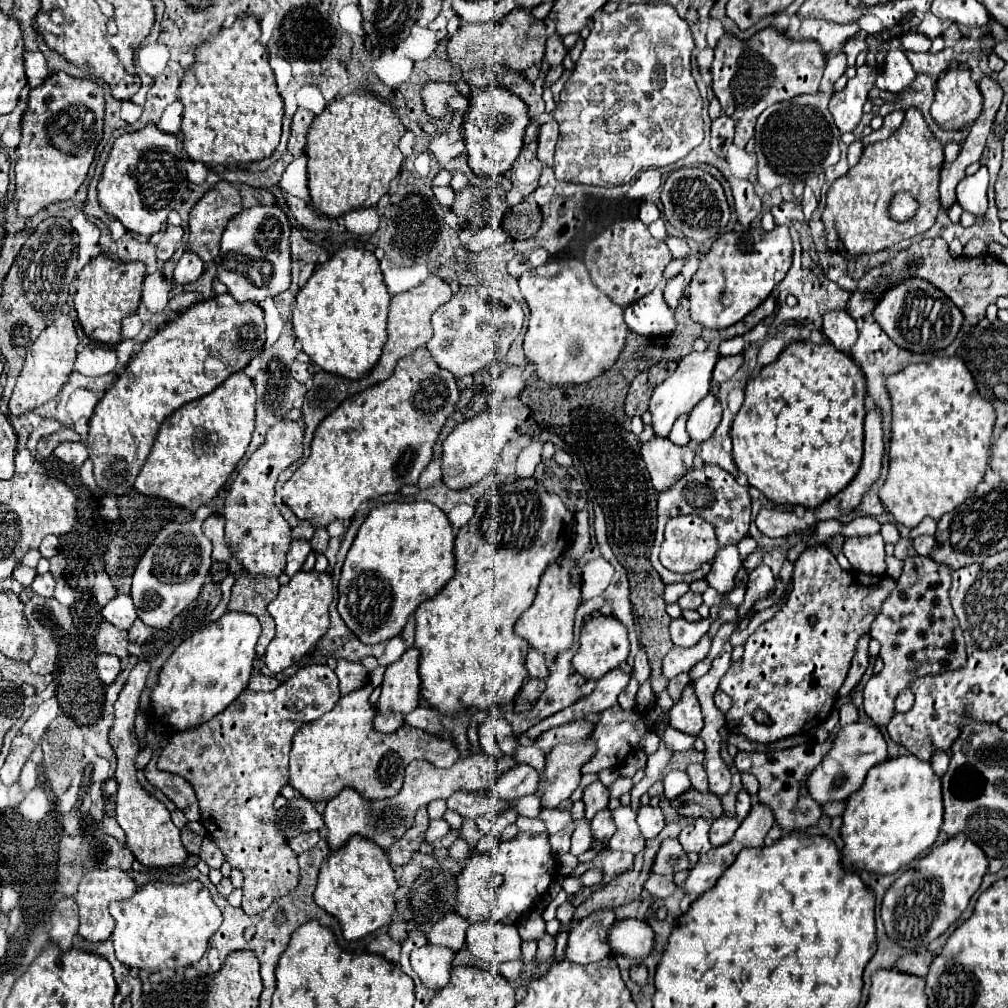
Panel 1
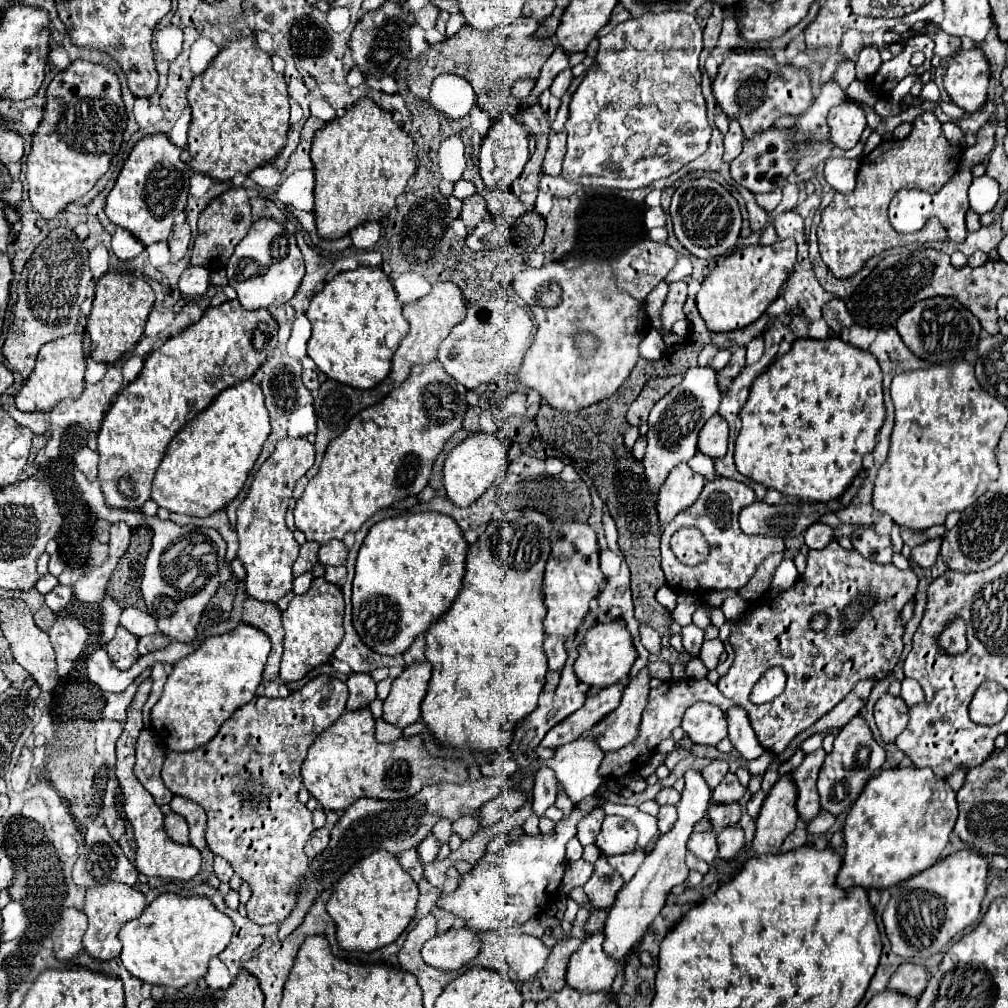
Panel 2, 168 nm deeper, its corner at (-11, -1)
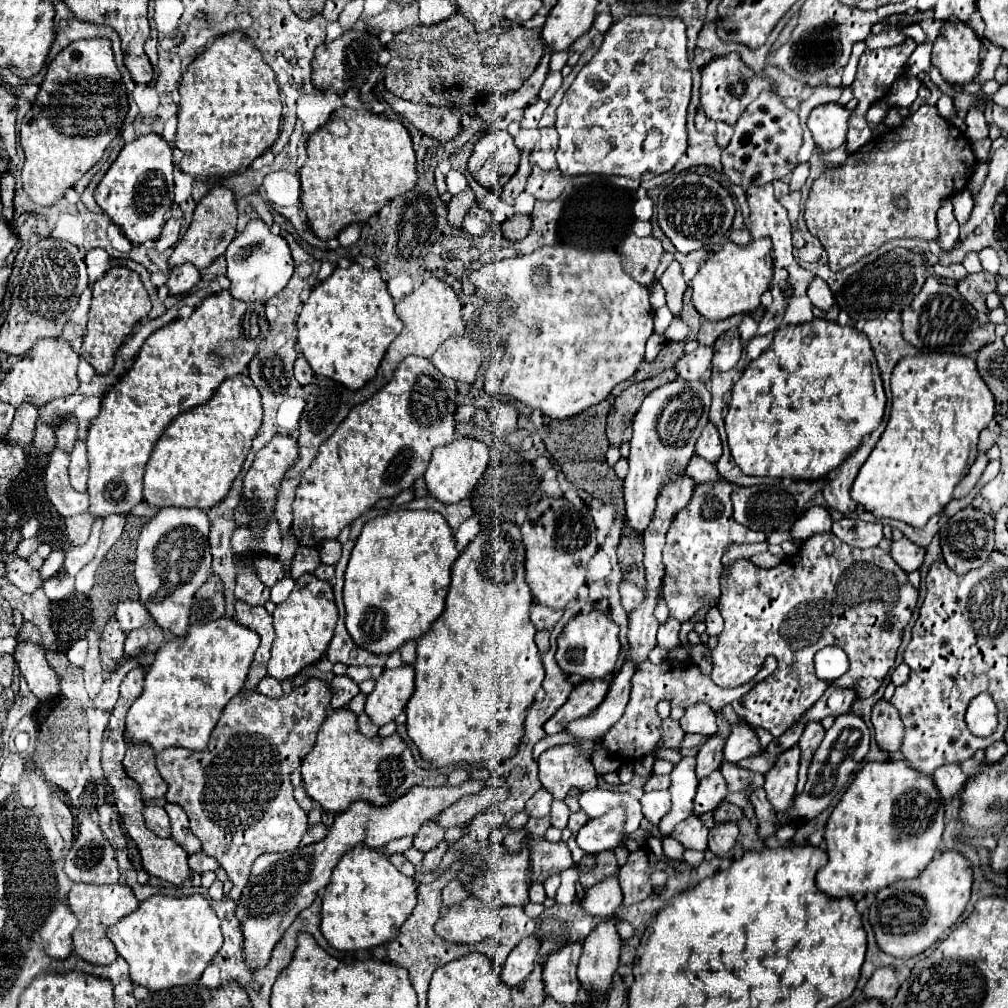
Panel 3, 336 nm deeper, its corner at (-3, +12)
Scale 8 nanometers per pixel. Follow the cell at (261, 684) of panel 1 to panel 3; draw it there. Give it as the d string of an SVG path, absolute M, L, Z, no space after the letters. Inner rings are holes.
M265 677L265 679L261 679L257 691L259 691L261 695L265 695L265 697L273 697L273 699L277 699L277 697L283 695L281 683L279 683L277 679L273 679L273 677Z

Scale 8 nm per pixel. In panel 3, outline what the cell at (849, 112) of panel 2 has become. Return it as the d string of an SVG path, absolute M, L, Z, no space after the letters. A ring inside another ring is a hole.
M837 103L819 105L811 111L807 127L821 153L833 151L845 143L849 115L851 113Z

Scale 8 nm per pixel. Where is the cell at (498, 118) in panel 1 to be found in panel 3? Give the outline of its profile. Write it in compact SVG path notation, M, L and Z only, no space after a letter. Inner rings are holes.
M495 129L475 143L467 169L479 185L501 191L517 171L519 155L521 151L515 147L513 137L507 131Z

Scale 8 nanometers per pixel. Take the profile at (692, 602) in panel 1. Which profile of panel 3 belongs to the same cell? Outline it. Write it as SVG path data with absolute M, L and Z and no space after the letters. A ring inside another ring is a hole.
M711 609L707 613L707 617L705 617L705 625L707 625L705 633L709 637L719 637L721 631L723 631L723 617L721 617L721 613L717 609Z

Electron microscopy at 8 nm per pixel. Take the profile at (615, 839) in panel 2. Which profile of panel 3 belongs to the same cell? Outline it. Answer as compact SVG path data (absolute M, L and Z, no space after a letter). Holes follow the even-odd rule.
M613 809L599 819L587 821L575 835L577 845L589 855L597 855L605 849L613 849L617 843L623 841L623 833L621 833L623 821L625 821L623 809Z

